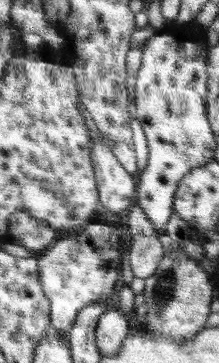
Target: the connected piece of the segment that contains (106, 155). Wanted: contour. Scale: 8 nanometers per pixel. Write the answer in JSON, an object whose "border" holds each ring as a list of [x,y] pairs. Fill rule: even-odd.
{"border":[[[91,137],[91,145],[91,160],[100,204],[111,214],[123,215],[135,204],[136,176],[121,166],[121,162],[101,138]]]}

